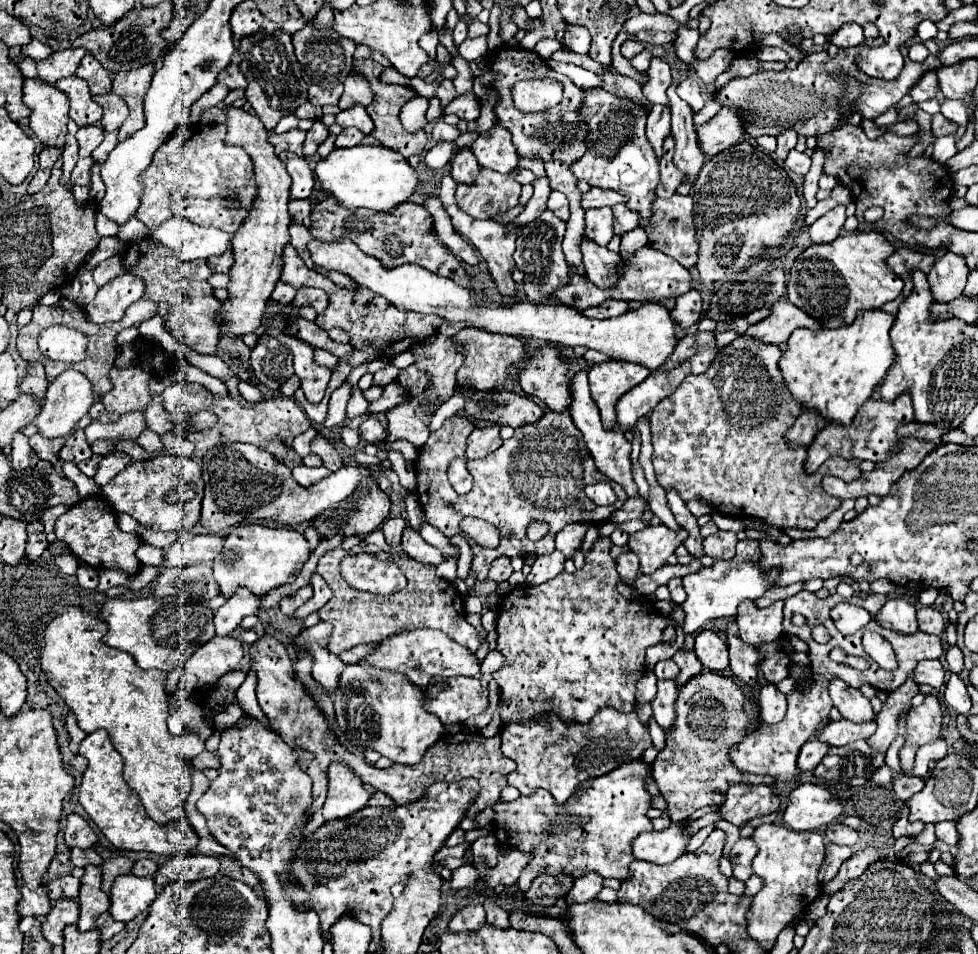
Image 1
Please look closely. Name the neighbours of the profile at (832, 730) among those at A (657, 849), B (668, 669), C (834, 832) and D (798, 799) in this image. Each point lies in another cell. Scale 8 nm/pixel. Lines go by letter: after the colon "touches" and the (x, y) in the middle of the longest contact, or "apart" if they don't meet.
A: apart
B: apart
C: apart
D: apart

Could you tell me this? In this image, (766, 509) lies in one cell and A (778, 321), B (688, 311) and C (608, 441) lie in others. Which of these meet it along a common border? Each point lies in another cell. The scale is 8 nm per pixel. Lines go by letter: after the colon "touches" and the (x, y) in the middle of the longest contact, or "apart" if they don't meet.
A: touches (759, 341)
B: apart
C: apart

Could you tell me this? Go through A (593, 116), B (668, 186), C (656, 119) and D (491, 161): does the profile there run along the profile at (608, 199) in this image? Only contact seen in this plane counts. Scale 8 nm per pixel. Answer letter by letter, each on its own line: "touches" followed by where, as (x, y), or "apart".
A: touches (612, 190)
B: apart
C: apart
D: apart

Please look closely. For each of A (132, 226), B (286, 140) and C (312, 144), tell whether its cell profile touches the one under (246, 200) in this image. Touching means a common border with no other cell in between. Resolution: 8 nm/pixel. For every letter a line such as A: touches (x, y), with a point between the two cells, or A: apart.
A: touches (142, 222)
B: apart
C: apart

